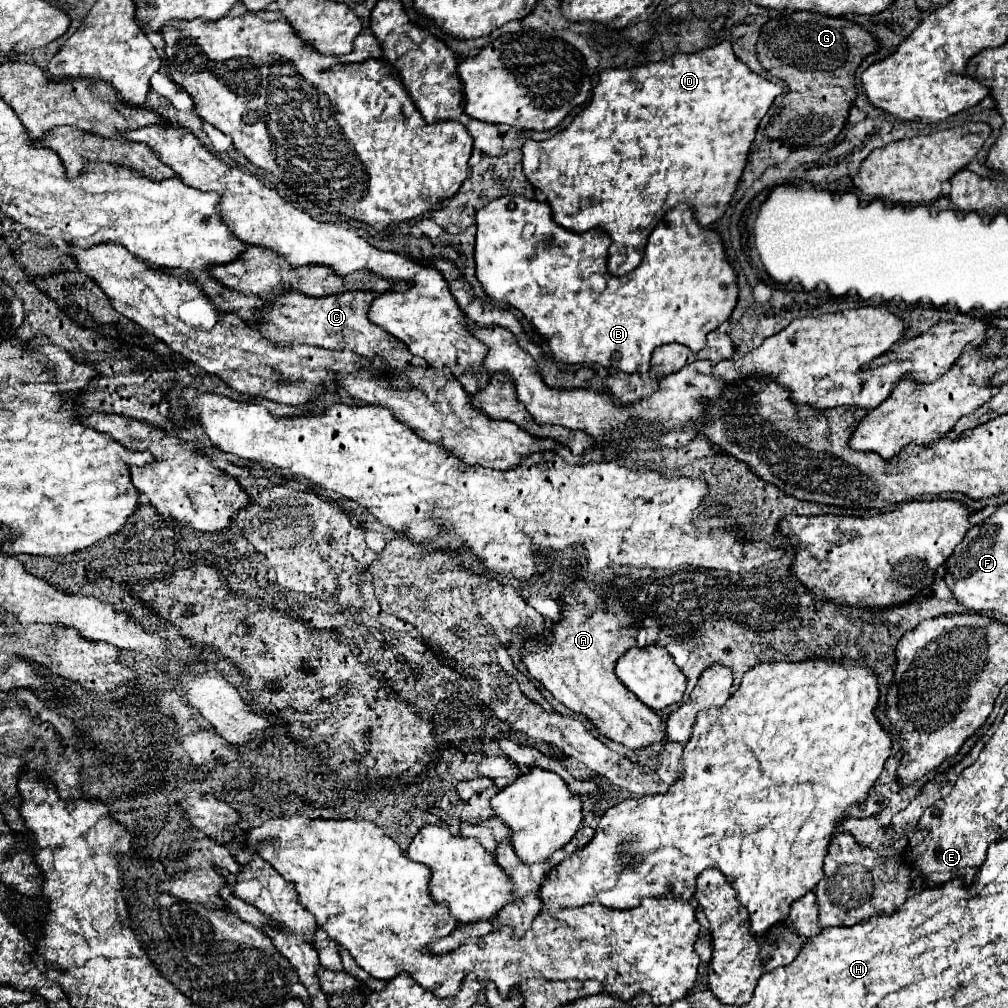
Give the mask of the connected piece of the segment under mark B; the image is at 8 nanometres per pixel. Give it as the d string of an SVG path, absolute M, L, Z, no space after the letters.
M514 194L500 196L476 212L476 278L492 300L518 308L548 340L554 360L562 364L594 362L628 374L646 374L654 348L678 342L698 352L706 346L708 332L730 318L738 300L736 274L724 256L720 236L712 228L702 228L690 206L676 206L664 214L648 236L644 258L632 274L608 274L606 258L610 244L610 236L602 230L576 234L554 224L548 202Z

